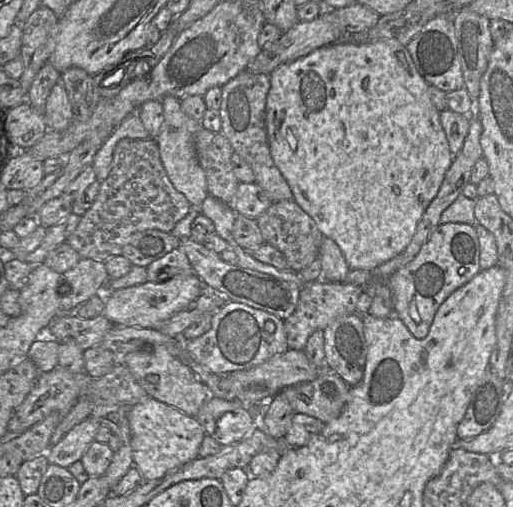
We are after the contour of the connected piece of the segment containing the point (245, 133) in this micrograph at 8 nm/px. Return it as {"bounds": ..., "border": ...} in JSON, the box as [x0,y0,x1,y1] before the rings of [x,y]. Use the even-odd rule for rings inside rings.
{"bounds":[218,70,292,203],"border":[[[243,70],[221,87],[221,105],[218,111],[221,119],[220,132],[229,141],[234,153],[240,156],[255,175],[260,186],[272,203],[291,200],[292,192],[286,180],[275,166],[268,147],[265,128],[265,103],[270,89],[269,76]]]}

